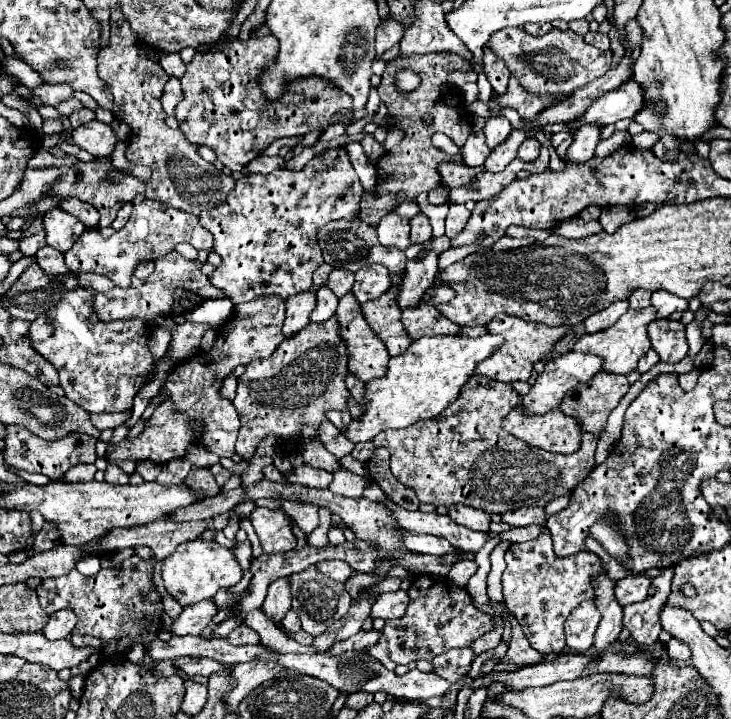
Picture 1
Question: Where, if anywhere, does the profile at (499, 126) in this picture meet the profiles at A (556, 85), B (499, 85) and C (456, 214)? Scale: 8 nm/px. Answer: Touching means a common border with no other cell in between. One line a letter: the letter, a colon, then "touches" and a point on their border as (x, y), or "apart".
A: apart
B: apart
C: apart

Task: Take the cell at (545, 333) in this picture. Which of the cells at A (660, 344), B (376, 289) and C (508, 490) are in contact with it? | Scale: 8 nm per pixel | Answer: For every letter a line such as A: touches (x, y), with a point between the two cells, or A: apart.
A: apart
B: apart
C: touches (491, 379)

